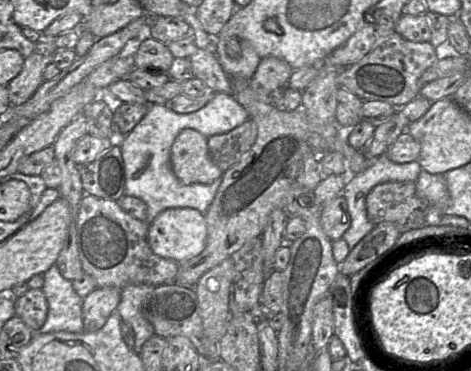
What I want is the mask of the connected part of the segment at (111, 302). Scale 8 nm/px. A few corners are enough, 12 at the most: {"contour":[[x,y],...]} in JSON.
{"contour":[[96,287],[83,301],[85,332],[101,329],[121,290]]}

